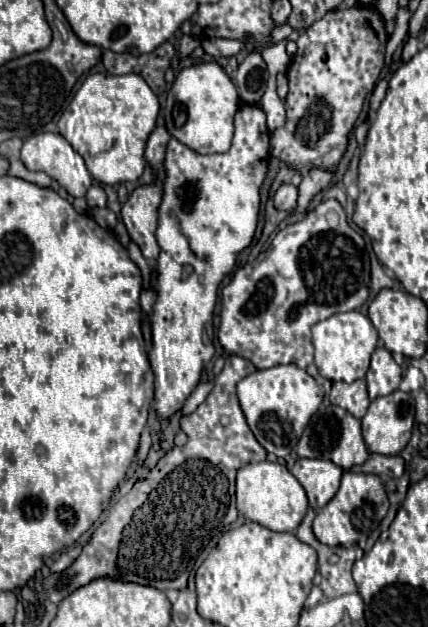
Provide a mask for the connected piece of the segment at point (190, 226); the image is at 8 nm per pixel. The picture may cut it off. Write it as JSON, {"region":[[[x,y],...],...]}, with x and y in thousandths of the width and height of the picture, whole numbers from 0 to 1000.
{"region":[[[600,167],[558,171],[544,228],[530,244],[465,247],[414,222],[400,222],[390,231],[390,285],[367,362],[376,407],[362,423],[367,445],[357,451],[367,480],[353,496],[357,553],[348,560],[353,592],[362,595],[362,643],[353,659],[371,668],[400,668],[423,656],[470,608],[474,576],[493,576],[502,563],[498,493],[507,464],[526,439],[544,432],[554,407],[591,381],[624,254],[629,206],[619,199],[619,180]]]}

